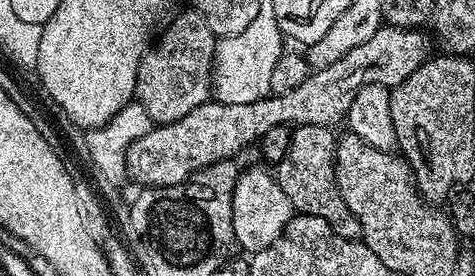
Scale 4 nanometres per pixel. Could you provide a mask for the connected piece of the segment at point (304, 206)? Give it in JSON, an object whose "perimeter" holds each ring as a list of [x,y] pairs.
{"perimeter":[[[329,125],[297,126],[284,159],[277,162],[276,176],[287,202],[298,213],[316,215],[324,219],[324,223],[328,223],[328,227],[332,227],[336,235],[349,241],[356,241],[362,236],[360,219],[356,219],[356,215],[348,211],[348,203],[340,199],[340,191],[336,187],[336,175],[334,174],[335,144],[336,133]]]}

